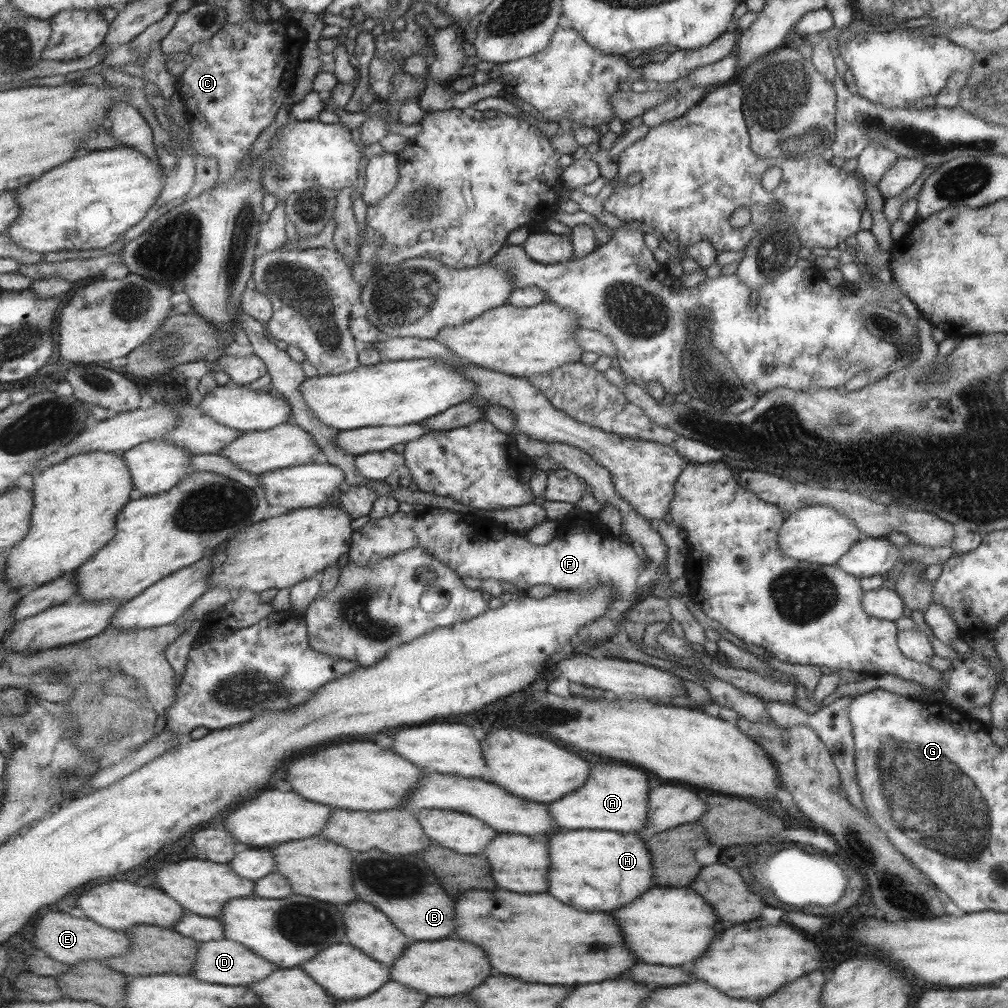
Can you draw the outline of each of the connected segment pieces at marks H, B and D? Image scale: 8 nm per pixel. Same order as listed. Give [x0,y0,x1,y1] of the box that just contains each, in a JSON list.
[[548,829,657,910],[354,849,458,944],[195,940,278,986]]

